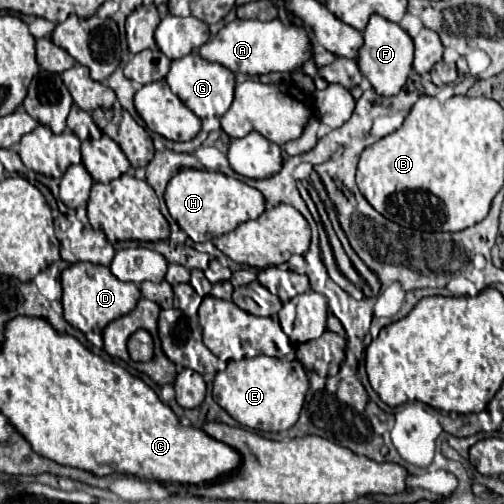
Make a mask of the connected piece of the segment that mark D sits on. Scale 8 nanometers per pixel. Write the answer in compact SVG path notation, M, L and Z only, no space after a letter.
M76 262L62 272L62 308L64 320L88 334L92 330L104 330L104 326L128 312L132 312L140 300L140 288L134 282L118 280L110 268L88 262Z

